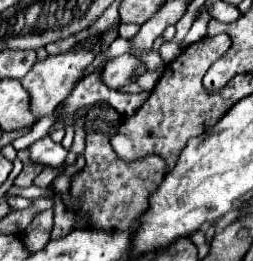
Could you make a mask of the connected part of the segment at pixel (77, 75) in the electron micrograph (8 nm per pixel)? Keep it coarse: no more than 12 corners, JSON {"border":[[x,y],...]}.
{"border":[[96,36],[38,60],[22,78],[38,118],[64,102],[94,62]]}

